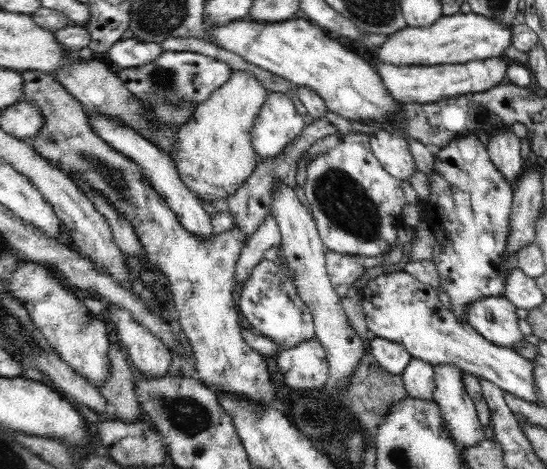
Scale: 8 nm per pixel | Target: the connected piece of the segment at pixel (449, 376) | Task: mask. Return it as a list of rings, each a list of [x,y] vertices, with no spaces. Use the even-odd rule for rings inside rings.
[[[435,366],[434,380],[435,389],[432,400],[440,408],[440,417],[444,421],[444,429],[448,431],[451,438],[458,446],[463,446],[463,450],[468,450],[472,446],[478,446],[485,439],[485,431],[477,416],[477,408],[474,401],[468,396],[461,381],[461,370],[455,366]]]

